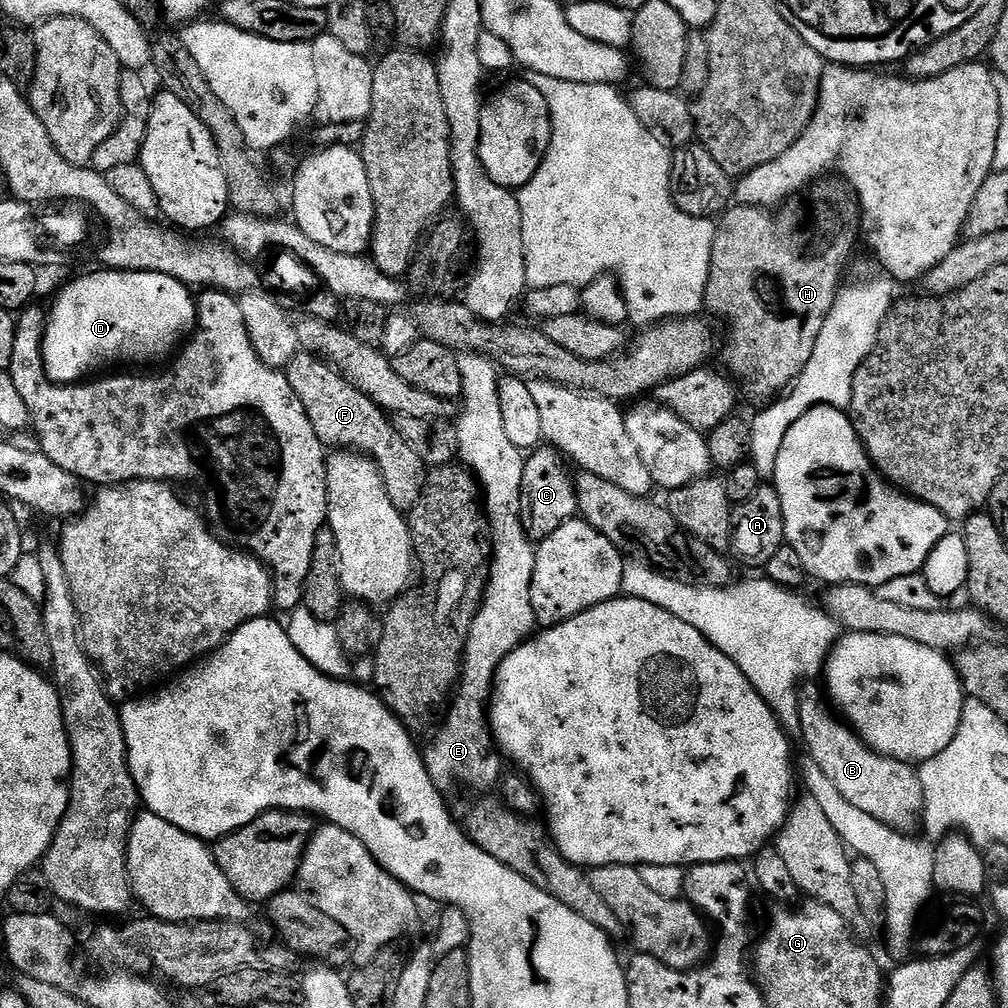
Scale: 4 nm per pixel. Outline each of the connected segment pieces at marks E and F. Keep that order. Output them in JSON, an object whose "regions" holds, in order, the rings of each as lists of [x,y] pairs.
{"regions":[[[[476,352],[459,353],[457,362],[461,374],[459,399],[462,401],[454,420],[460,447],[458,456],[482,489],[482,508],[490,533],[490,567],[486,572],[484,599],[480,601],[480,609],[468,631],[460,679],[439,721],[440,729],[439,724],[435,729],[437,732],[432,745],[422,752],[432,783],[440,790],[446,790],[459,780],[468,784],[495,782],[500,772],[501,757],[494,751],[488,709],[496,670],[538,628],[534,606],[530,606],[536,548],[522,530],[520,517],[522,470],[526,456],[521,448],[510,442],[506,425],[502,423],[502,402],[498,398],[502,376],[496,361]]],[[[297,352],[288,364],[286,375],[320,441],[329,449],[355,450],[372,459],[380,471],[386,494],[390,494],[390,502],[394,502],[397,510],[407,514],[424,489],[426,466],[422,458],[418,458],[418,454],[402,442],[402,434],[398,434],[389,413],[359,392],[331,364],[310,352]]]]}

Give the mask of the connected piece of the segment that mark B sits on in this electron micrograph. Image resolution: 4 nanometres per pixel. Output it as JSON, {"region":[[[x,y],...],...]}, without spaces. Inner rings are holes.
{"region":[[[808,688],[799,693],[798,732],[804,735],[807,755],[818,762],[822,774],[830,778],[830,786],[834,786],[846,802],[851,802],[858,806],[858,810],[870,814],[870,818],[878,818],[878,822],[900,832],[908,832],[915,824],[917,827],[921,823],[924,795],[919,771],[911,763],[873,752],[858,733],[834,714],[821,689],[819,692],[816,688]]]}

